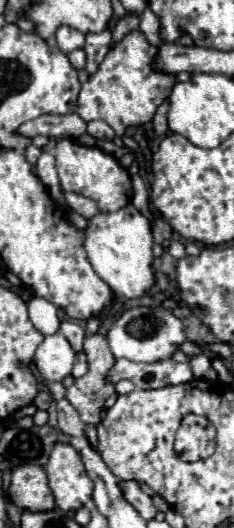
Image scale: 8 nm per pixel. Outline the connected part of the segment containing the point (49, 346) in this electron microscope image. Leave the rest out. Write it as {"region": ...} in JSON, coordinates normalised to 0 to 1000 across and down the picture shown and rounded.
{"region":[[[256,631],[188,638],[145,669],[154,699],[197,722],[265,722],[274,714],[291,714],[308,706],[316,684],[325,672],[282,638]]]}

